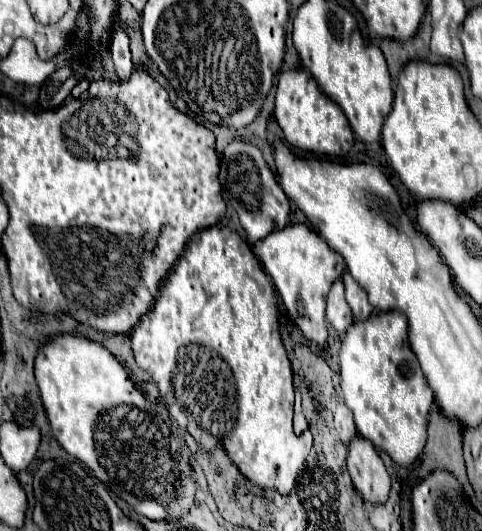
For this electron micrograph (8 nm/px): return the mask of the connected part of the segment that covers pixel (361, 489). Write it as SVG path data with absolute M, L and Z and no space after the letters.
M359 435L349 445L347 467L351 481L365 503L381 505L387 501L391 489L389 473L375 447Z

